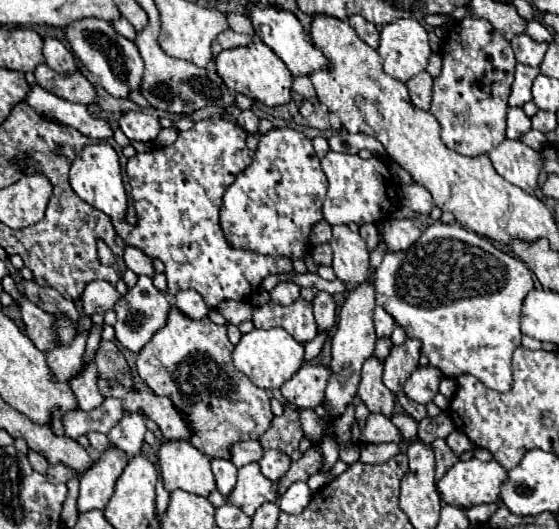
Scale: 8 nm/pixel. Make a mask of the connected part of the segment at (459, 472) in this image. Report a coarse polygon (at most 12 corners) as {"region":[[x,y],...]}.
{"region":[[496,460],[456,462],[436,484],[446,504],[494,502],[508,478]]}

